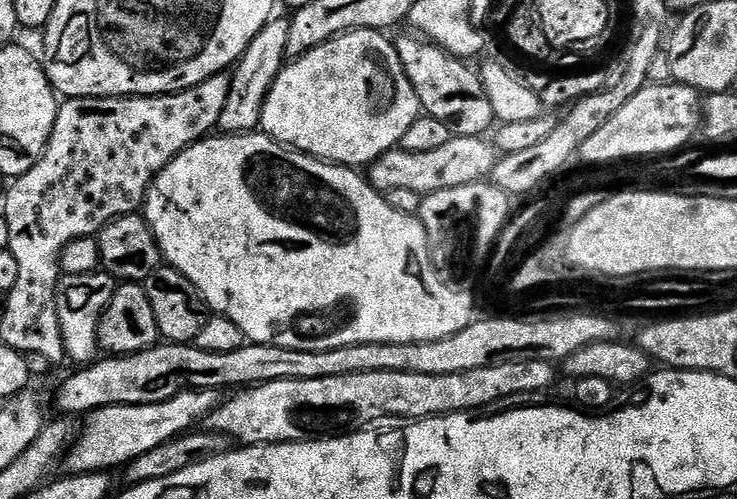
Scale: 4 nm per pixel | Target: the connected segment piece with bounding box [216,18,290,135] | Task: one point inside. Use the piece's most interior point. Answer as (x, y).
(252, 75)

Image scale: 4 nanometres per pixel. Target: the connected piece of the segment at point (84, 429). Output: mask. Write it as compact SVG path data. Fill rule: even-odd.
M207 388L201 392L183 392L166 402L153 404L119 404L106 406L91 413L79 429L74 443L67 449L67 471L72 474L82 472L107 472L112 468L123 469L132 461L142 458L149 450L170 442L175 436L191 432L199 422L207 421L208 415L222 402L217 389Z

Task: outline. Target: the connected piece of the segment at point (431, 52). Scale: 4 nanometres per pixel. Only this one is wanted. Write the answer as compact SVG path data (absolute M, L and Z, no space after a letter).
M400 36L395 37L394 43L398 58L404 67L406 78L410 78L410 82L418 94L421 109L427 115L438 118L438 122L442 122L454 134L472 134L477 130L484 130L480 128L490 127L489 129L491 129L494 124L494 117L490 106L490 98L486 98L484 83L480 81L477 69L475 67L473 69L468 68L472 66L457 57L449 56L443 48L434 43L425 42L420 38L415 39L411 40L408 36Z

